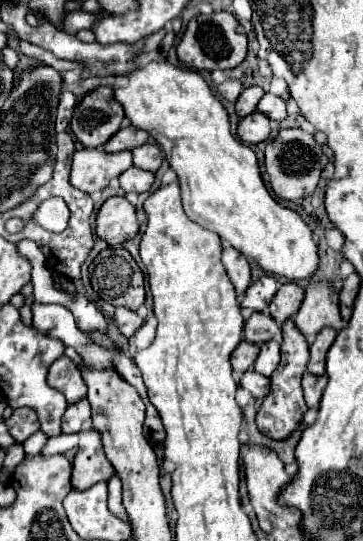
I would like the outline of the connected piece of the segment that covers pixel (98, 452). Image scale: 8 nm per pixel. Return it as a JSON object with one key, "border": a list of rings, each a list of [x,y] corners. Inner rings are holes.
{"border":[[[92,428],[82,430],[78,454],[72,464],[72,488],[86,490],[96,482],[110,480],[112,474],[114,474],[114,468],[104,456],[104,448],[98,432],[94,432]]]}

